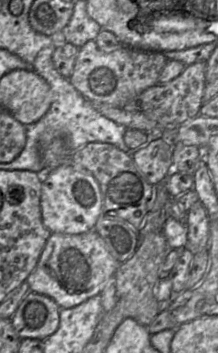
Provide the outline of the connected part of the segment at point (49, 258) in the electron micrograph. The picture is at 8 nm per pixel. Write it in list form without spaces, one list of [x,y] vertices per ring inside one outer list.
[[[94,229],[82,234],[52,233],[26,282],[31,292],[52,298],[60,308],[72,308],[100,294],[120,265]]]

